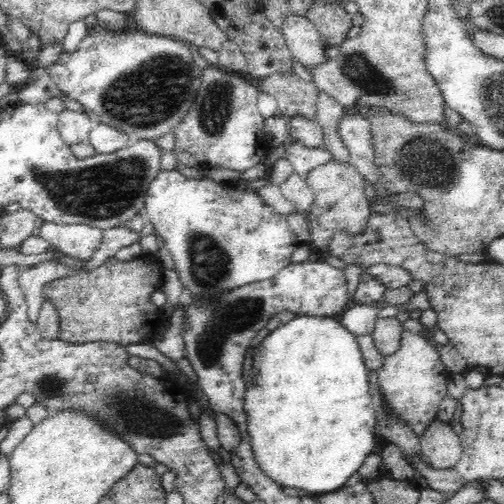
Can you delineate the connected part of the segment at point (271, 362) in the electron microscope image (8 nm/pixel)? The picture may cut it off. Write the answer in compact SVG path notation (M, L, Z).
M298 316L290 320L288 324L276 328L270 332L254 350L254 366L250 374L246 376L248 386L244 392L244 412L248 416L248 434L252 438L252 458L258 464L258 468L276 484L282 488L296 488L302 492L308 492L310 496L320 496L320 494L332 494L336 490L342 490L346 480L358 472L358 468L364 464L366 456L370 456L378 444L376 438L376 428L378 428L378 418L376 410L372 406L372 392L370 392L370 378L368 378L368 366L364 362L364 356L356 344L356 336L352 336L350 330L340 326L340 320L336 318L316 318L316 316Z

